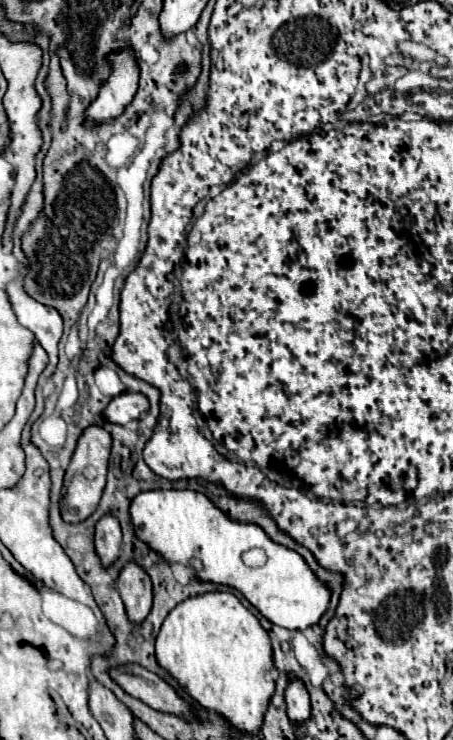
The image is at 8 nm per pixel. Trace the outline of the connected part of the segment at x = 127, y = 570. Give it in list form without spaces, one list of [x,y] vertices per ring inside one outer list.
[[[129,561],[119,573],[117,591],[121,593],[129,619],[133,623],[141,623],[151,611],[153,601],[151,577],[145,573],[145,569],[135,561]]]

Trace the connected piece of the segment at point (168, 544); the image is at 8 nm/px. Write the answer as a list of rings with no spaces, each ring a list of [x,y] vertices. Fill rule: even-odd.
[[[155,489],[155,491],[139,493],[139,497],[135,497],[135,501],[131,503],[131,523],[135,525],[137,537],[141,541],[145,541],[147,545],[151,545],[151,549],[155,549],[157,553],[163,553],[163,557],[167,557],[169,563],[183,563],[183,565],[195,567],[195,561],[199,561],[195,575],[201,581],[213,581],[213,583],[235,587],[237,591],[241,591],[245,595],[245,599],[265,619],[269,619],[271,623],[275,623],[279,627],[293,629],[293,631],[303,631],[303,629],[315,625],[329,607],[331,589],[323,581],[317,579],[317,575],[309,569],[309,565],[305,563],[305,559],[297,551],[287,549],[287,547],[271,541],[267,537],[267,533],[255,523],[237,523],[237,521],[233,521],[207,495],[203,495],[199,491],[191,491],[191,489],[169,489],[169,491]],[[253,547],[261,547],[267,553],[267,563],[259,569],[251,569],[241,561],[241,553],[247,551],[247,549],[253,549]]]

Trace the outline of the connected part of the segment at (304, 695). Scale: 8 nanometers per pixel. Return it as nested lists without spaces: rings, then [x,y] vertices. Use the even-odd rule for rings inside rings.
[[[293,679],[289,683],[285,691],[285,701],[287,701],[287,713],[293,721],[307,721],[307,717],[311,715],[311,705],[309,705],[309,693],[301,679]]]

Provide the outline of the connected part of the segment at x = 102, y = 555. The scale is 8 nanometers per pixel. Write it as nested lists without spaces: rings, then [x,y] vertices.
[[[103,515],[95,525],[95,549],[103,565],[111,565],[115,557],[119,557],[121,545],[121,527],[115,515]]]

